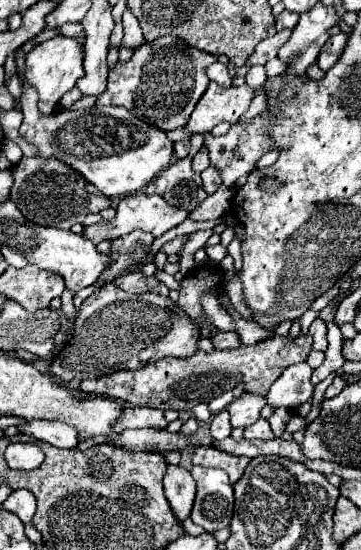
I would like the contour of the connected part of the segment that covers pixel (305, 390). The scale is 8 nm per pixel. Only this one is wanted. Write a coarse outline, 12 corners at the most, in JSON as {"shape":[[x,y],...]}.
{"shape":[[307,363],[287,367],[271,385],[267,403],[297,407],[313,395]]}

